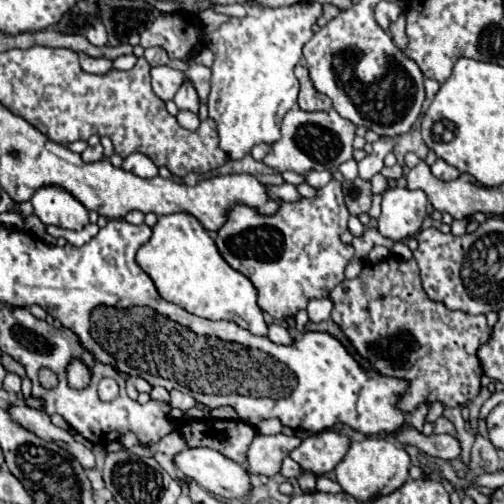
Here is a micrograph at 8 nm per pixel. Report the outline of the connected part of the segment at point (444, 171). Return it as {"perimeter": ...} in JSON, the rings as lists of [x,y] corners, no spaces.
{"perimeter":[[[438,159],[430,169],[432,169],[432,175],[438,177],[438,179],[442,179],[442,181],[452,181],[452,179],[456,179],[456,177],[460,175],[456,167],[448,165],[448,163],[442,161],[442,159]]]}

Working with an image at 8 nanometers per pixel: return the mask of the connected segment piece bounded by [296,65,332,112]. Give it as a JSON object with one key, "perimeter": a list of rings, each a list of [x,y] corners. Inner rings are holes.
{"perimeter":[[[298,65],[296,67],[296,77],[300,81],[300,95],[298,95],[298,105],[304,111],[328,111],[332,108],[332,101],[322,93],[318,93],[308,77],[308,69]]]}

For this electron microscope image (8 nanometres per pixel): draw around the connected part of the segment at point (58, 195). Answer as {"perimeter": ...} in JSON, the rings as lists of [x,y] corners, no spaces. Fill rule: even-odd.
{"perimeter":[[[40,187],[32,195],[30,203],[44,225],[56,225],[72,231],[80,231],[88,225],[88,209],[62,187]]]}

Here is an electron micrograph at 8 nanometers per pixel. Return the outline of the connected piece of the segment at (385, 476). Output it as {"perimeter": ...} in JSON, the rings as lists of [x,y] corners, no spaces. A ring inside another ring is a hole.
{"perimeter":[[[366,437],[362,441],[354,441],[346,453],[346,457],[336,465],[336,481],[342,485],[342,489],[352,495],[356,501],[366,503],[380,495],[388,495],[400,485],[408,481],[408,469],[410,469],[410,457],[404,449],[398,449],[390,439],[386,437]]]}

